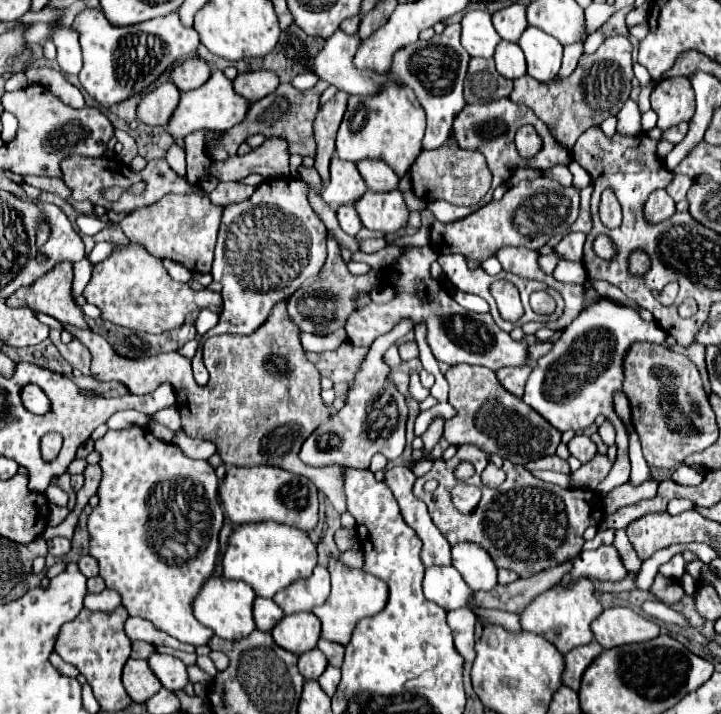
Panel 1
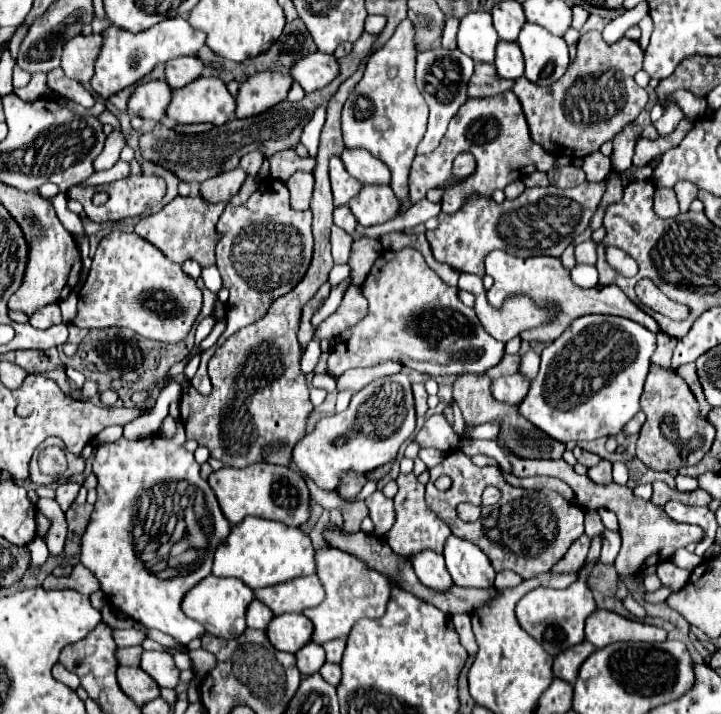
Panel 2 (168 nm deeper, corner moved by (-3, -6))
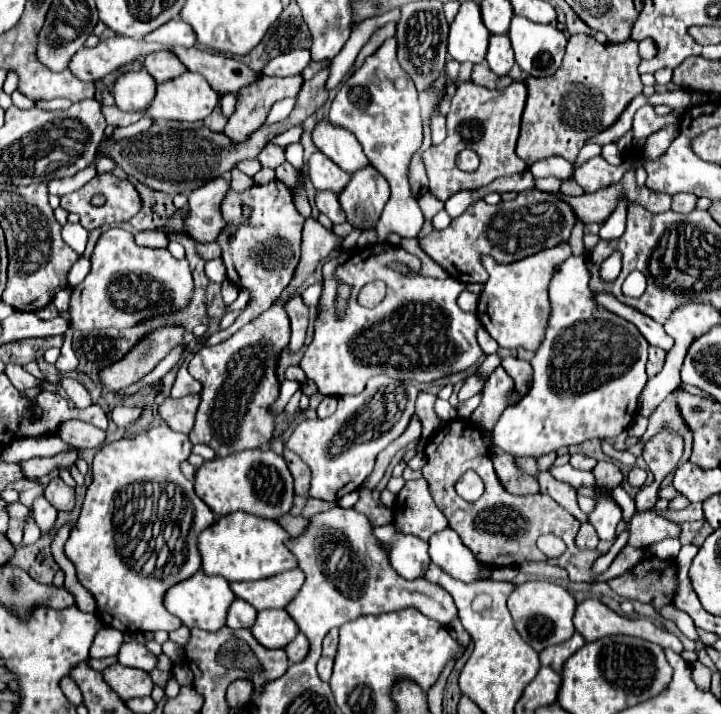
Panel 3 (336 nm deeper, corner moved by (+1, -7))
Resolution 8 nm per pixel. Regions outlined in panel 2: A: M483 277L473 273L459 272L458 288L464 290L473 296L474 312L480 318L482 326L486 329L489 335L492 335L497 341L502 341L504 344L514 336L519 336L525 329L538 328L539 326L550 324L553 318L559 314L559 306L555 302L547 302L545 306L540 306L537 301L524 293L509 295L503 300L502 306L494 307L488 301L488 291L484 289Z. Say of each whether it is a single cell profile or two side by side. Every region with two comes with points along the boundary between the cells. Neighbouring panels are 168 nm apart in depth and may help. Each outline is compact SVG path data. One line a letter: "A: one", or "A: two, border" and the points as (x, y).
A: one

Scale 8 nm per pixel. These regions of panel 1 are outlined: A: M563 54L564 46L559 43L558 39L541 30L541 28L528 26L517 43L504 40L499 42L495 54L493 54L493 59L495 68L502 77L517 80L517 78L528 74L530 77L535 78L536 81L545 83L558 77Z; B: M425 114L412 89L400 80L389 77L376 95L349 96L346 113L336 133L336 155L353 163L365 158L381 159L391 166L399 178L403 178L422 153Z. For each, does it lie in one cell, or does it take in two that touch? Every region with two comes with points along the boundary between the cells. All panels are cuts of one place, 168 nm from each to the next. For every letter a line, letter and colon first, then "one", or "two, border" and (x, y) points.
A: two, border (517, 42), (525, 58), (527, 73)
B: one

